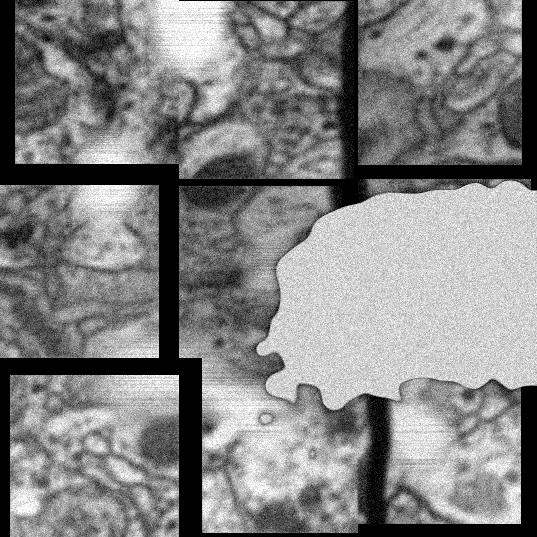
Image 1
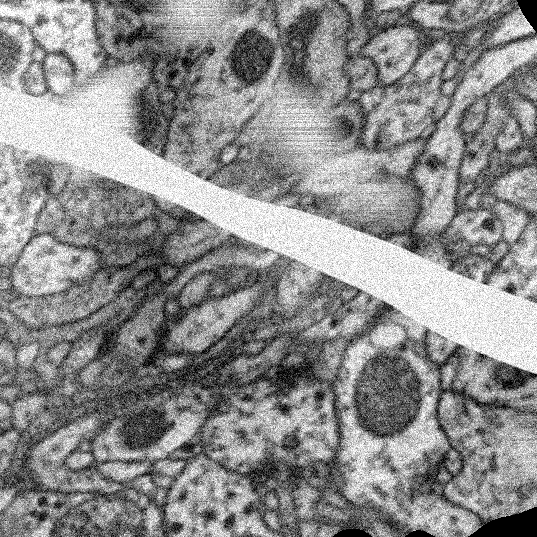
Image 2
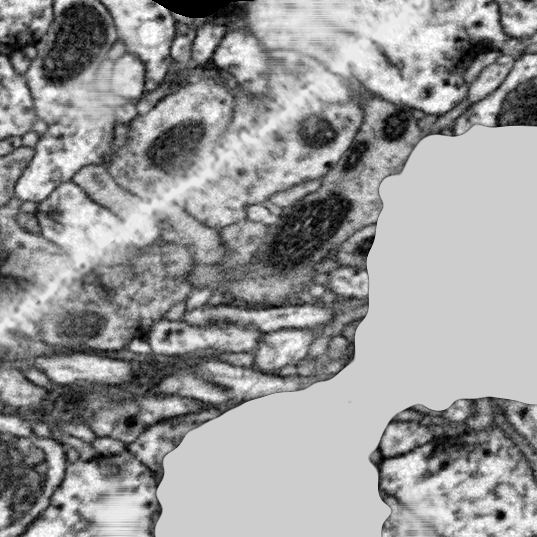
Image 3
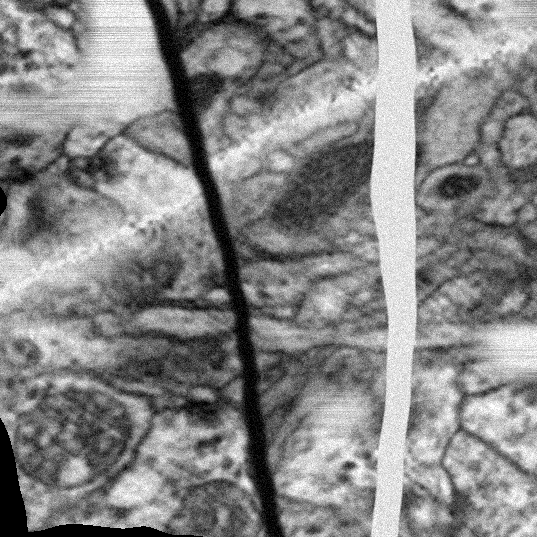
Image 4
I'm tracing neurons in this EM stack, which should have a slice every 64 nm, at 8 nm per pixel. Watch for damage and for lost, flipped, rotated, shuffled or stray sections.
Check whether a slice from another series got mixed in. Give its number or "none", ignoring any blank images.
none

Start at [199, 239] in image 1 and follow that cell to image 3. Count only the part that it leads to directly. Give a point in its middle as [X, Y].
[164, 161]

